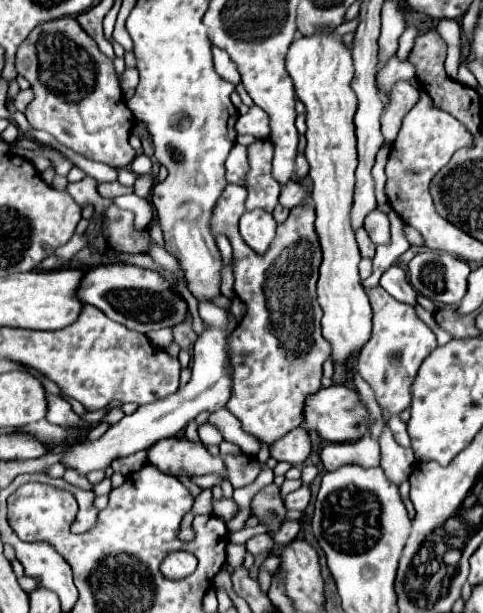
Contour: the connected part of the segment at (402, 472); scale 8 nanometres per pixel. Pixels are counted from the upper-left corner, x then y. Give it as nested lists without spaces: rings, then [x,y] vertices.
[[[383,410],[383,432],[379,436],[379,446],[381,446],[381,468],[385,470],[387,478],[393,484],[401,484],[403,480],[409,478],[409,474],[413,472],[413,464],[415,464],[415,454],[411,448],[403,448],[395,442],[391,430],[387,428],[387,420],[391,418],[389,412]]]

